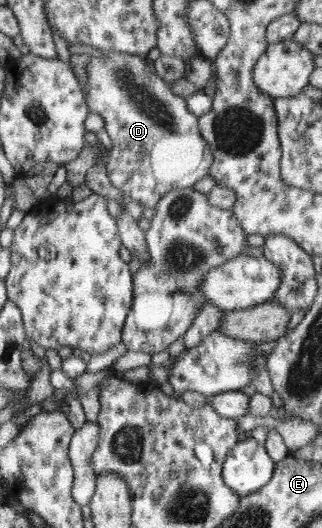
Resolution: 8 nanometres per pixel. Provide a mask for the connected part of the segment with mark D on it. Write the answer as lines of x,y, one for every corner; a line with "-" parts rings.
102,51
102,53
104,56
101,57
90,56
92,61
87,65
89,78
88,84
85,86
86,105
88,105
88,110
97,112
102,117
105,122
104,128
108,132
113,145
110,155
108,152
107,176
116,188
119,188
124,194
130,196
132,200
136,200
136,202
144,208
154,209
157,207
162,196
168,194
168,192
172,192
179,188
192,187
194,183
196,184
196,182
200,180
200,178
204,178
204,176
210,174
210,170
213,170
213,164
215,162
213,151
210,148
209,143
205,140
205,137
202,135
200,118
188,109
186,98
175,95
171,90
172,85
168,86
162,82
156,74
155,68
151,68
151,66
154,66
152,60
149,60
147,57
132,56
130,53
126,52

